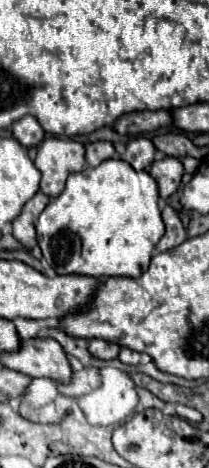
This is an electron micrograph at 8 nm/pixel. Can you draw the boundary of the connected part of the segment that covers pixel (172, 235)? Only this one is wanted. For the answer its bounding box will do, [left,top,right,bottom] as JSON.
[156,204,186,252]

